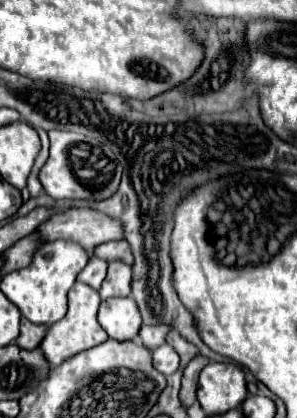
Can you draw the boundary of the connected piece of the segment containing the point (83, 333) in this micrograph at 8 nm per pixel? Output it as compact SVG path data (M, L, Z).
M76 282L72 286L72 290L68 292L68 314L48 328L48 334L40 344L42 354L46 356L46 360L52 366L58 366L64 360L72 358L74 354L78 354L82 350L88 350L88 348L94 348L94 346L98 346L98 344L108 340L106 330L100 326L100 322L96 318L98 306L100 306L100 296L98 296L96 290L92 290L90 286L80 284L80 282Z

